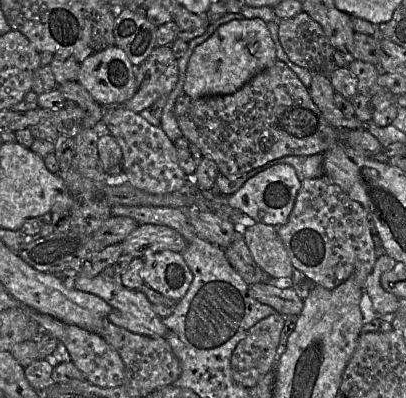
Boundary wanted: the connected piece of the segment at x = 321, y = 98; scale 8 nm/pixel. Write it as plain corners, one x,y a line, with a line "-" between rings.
314,73
309,93
324,118
335,128
356,130
364,128
365,123
355,116
346,117
334,102
335,90
326,73

